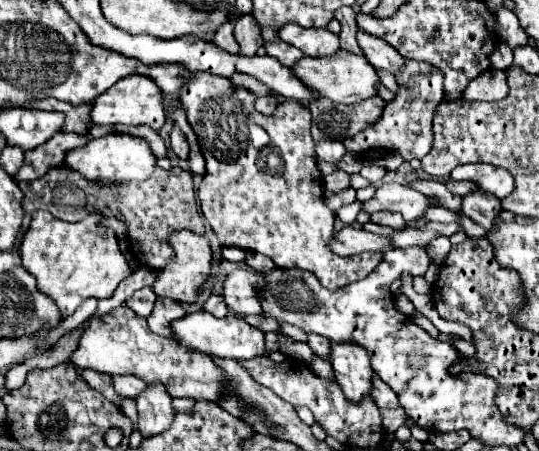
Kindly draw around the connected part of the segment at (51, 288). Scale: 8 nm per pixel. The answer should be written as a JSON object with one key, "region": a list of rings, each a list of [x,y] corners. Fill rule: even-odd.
{"region":[[[36,211],[30,229],[24,235],[20,247],[22,267],[36,277],[38,291],[56,301],[62,317],[72,315],[88,297],[112,297],[120,281],[132,273],[118,247],[116,233],[102,227],[100,219],[104,219],[100,213],[90,213],[82,221],[66,223],[48,211]]]}

